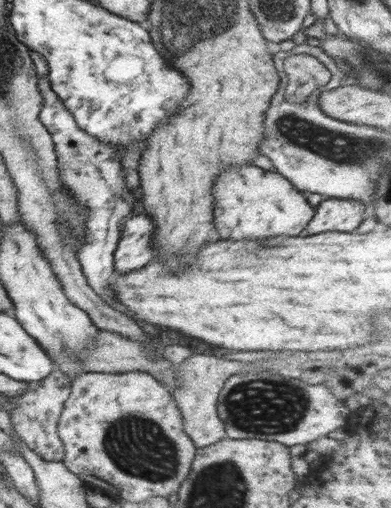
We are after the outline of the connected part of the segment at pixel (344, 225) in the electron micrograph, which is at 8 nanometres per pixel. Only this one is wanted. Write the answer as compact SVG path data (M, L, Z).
M324 198L314 208L312 221L300 233L302 237L324 232L350 233L361 226L369 213L362 202L349 199Z

